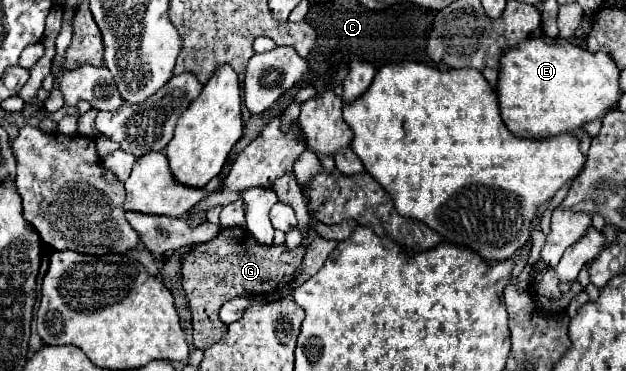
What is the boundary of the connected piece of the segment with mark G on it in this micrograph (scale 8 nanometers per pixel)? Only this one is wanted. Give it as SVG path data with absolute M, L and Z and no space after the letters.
M241 227L223 229L213 241L195 245L181 261L183 291L193 313L193 345L199 349L209 349L227 333L225 323L219 319L219 309L225 301L241 295L269 295L275 289L287 287L299 269L303 255L303 245L291 251L287 251L283 245L265 247L259 245L253 235Z

